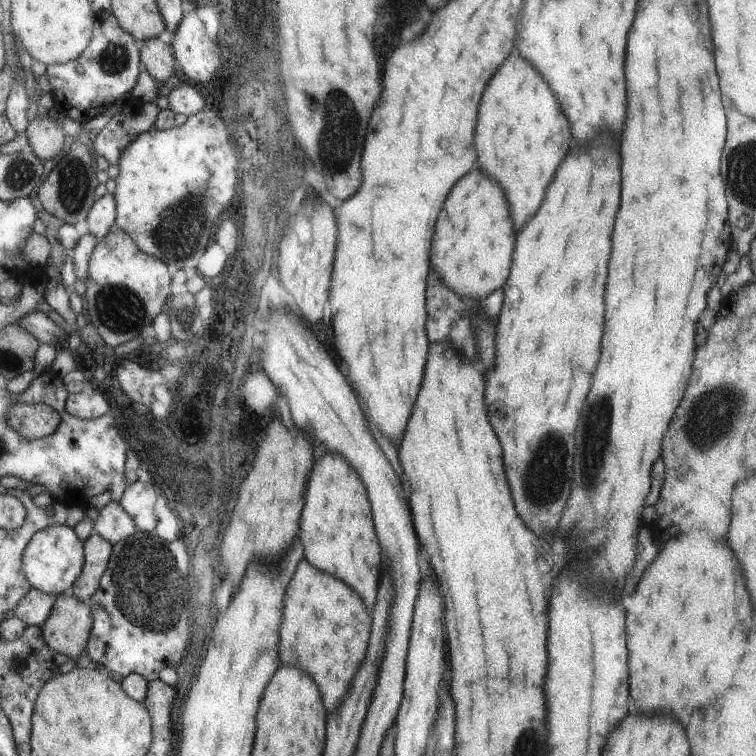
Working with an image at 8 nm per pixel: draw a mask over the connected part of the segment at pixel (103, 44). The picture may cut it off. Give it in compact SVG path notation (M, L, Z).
M112 11L100 12L100 26L96 26L96 38L75 61L63 65L48 65L45 78L51 85L54 108L65 117L82 123L102 115L118 98L131 92L138 80L140 48L132 35L120 26Z

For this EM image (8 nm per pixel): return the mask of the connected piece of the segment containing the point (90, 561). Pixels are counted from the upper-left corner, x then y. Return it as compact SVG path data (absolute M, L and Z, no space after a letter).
M94 533L92 537L83 541L83 548L86 552L86 565L70 593L80 601L89 601L99 590L103 575L110 565L114 546Z

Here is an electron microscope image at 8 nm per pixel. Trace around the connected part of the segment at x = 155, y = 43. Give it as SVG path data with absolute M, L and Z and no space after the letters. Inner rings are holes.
M159 37L142 40L144 68L161 85L177 70L177 61L173 55L173 46L164 43Z

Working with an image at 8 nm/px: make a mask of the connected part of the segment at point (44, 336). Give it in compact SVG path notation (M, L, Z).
M33 311L27 313L18 322L29 334L32 334L40 343L45 343L49 346L65 345L65 335L63 329L56 325L50 317L42 312Z

